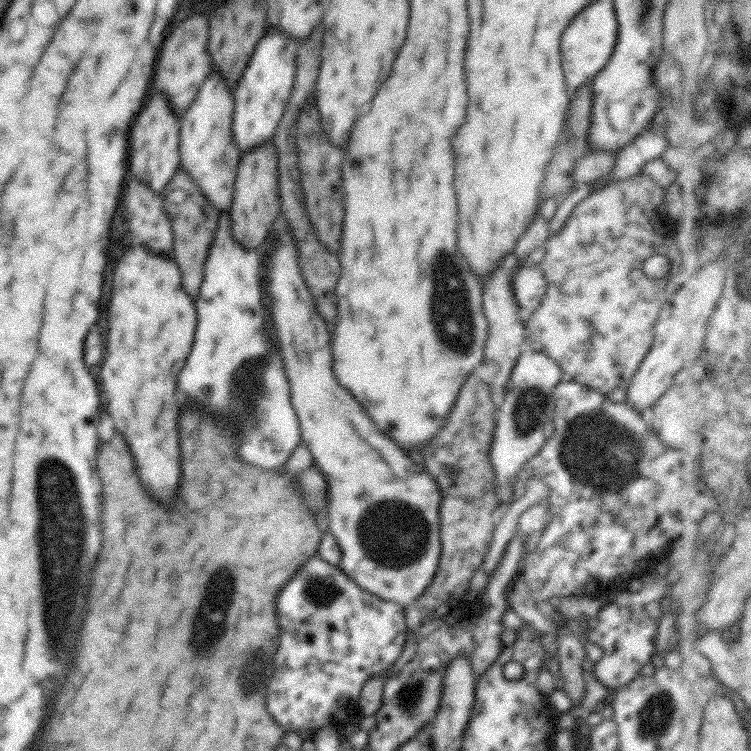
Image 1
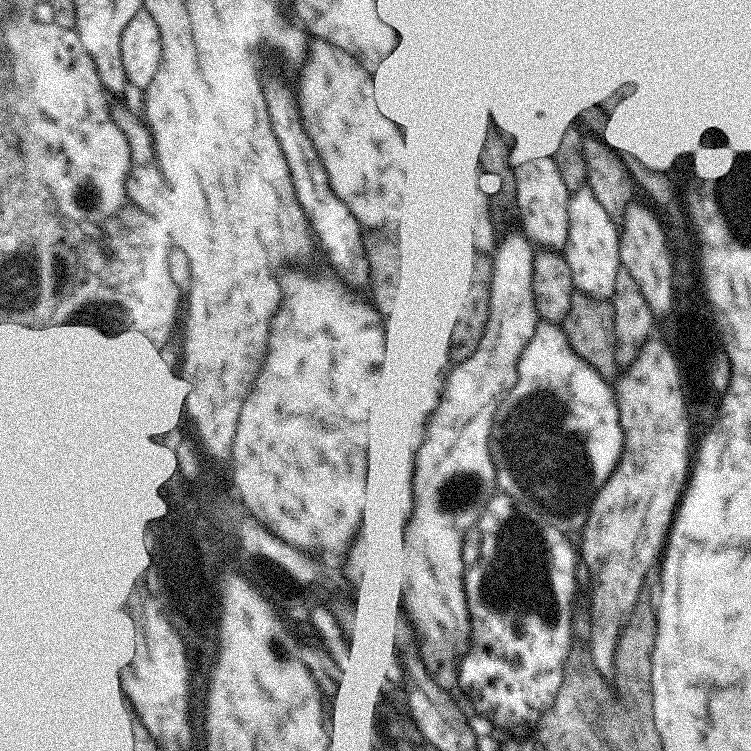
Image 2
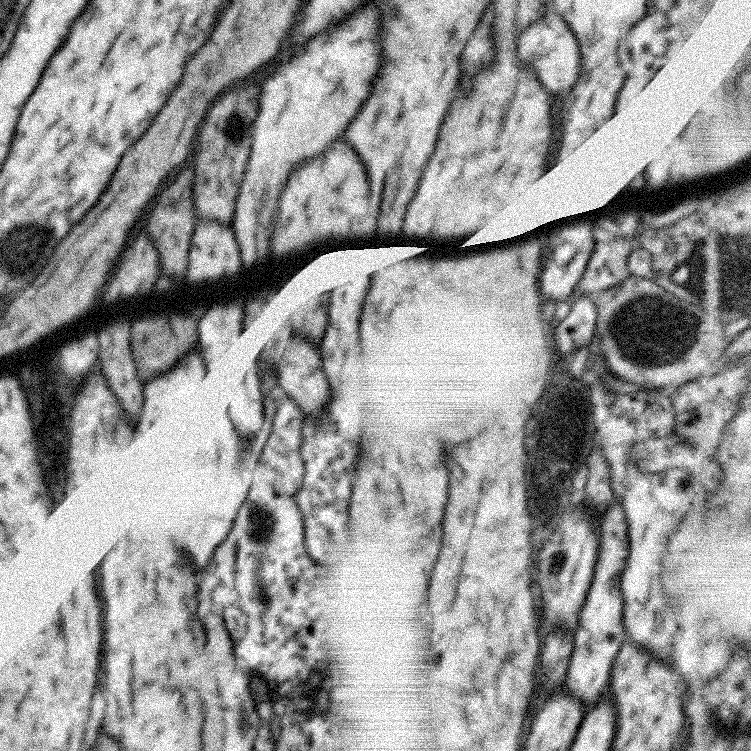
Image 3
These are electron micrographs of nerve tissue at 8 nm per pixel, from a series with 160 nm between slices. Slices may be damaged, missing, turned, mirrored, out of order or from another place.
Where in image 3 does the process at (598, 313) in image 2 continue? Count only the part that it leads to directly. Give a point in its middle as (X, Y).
(160, 334)

